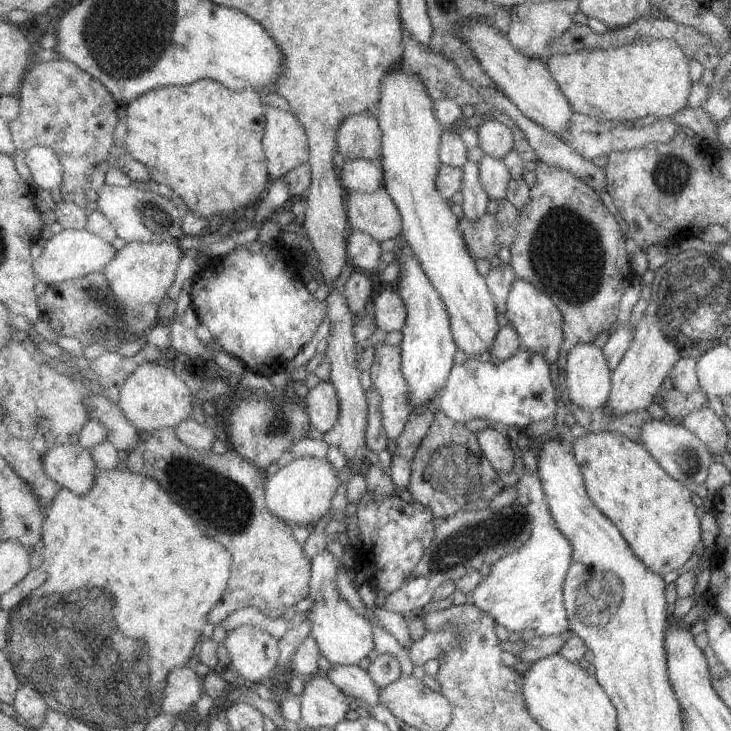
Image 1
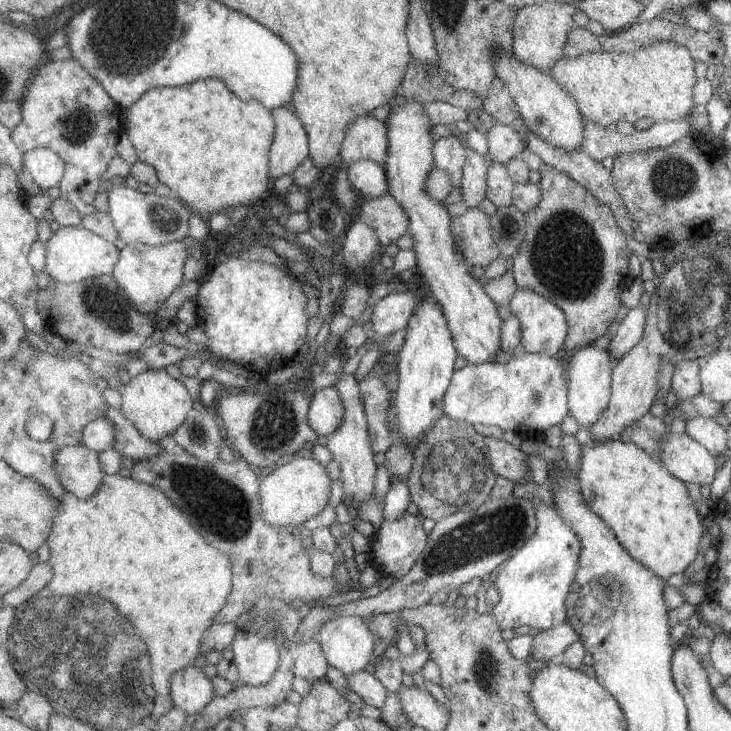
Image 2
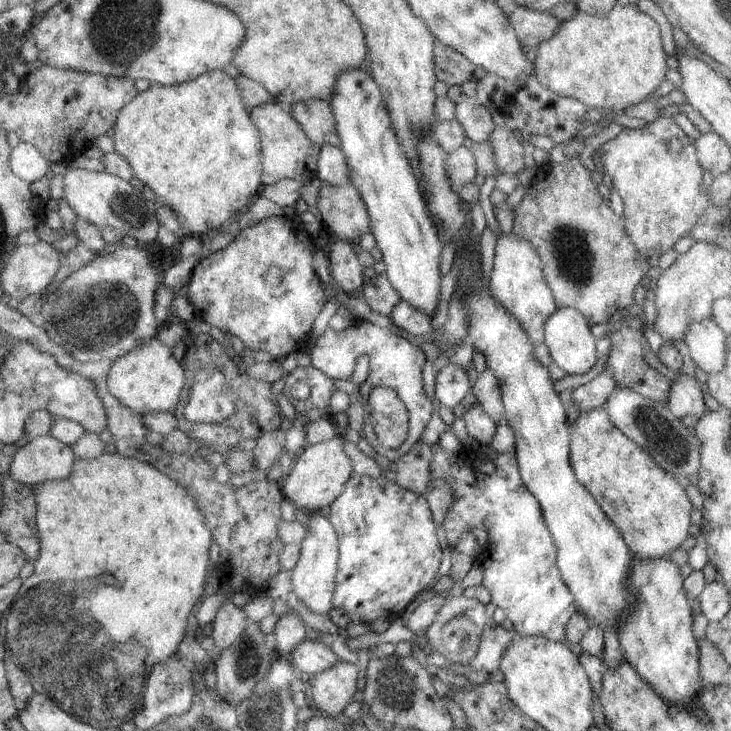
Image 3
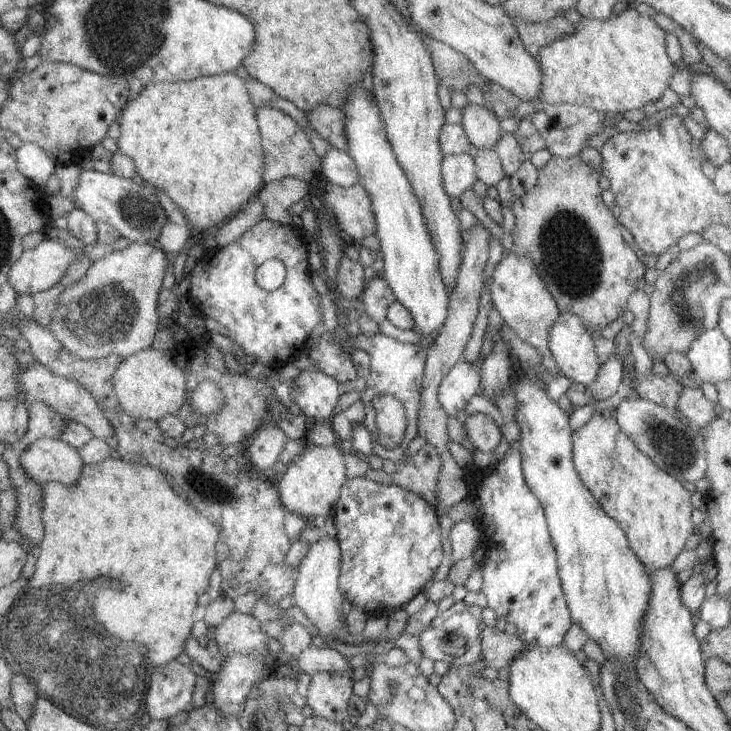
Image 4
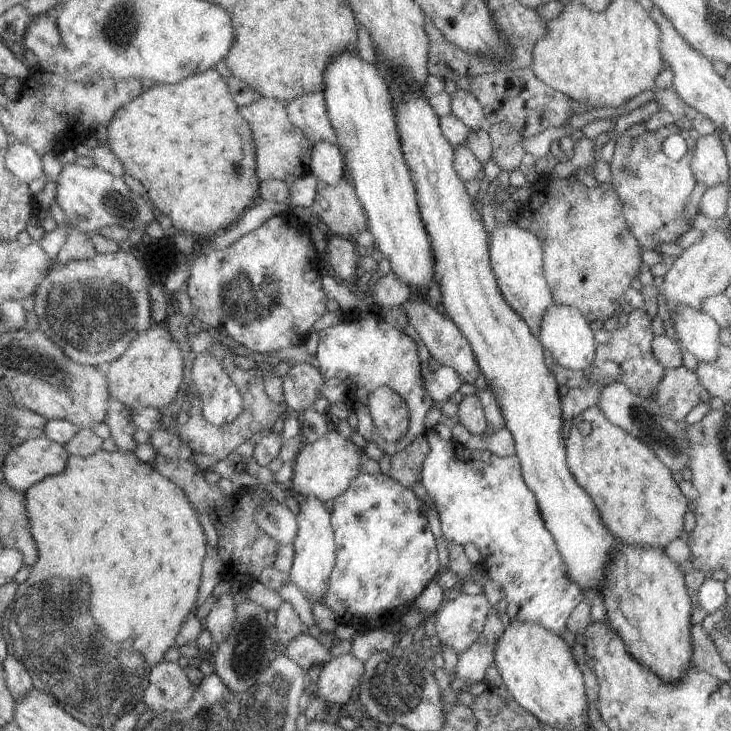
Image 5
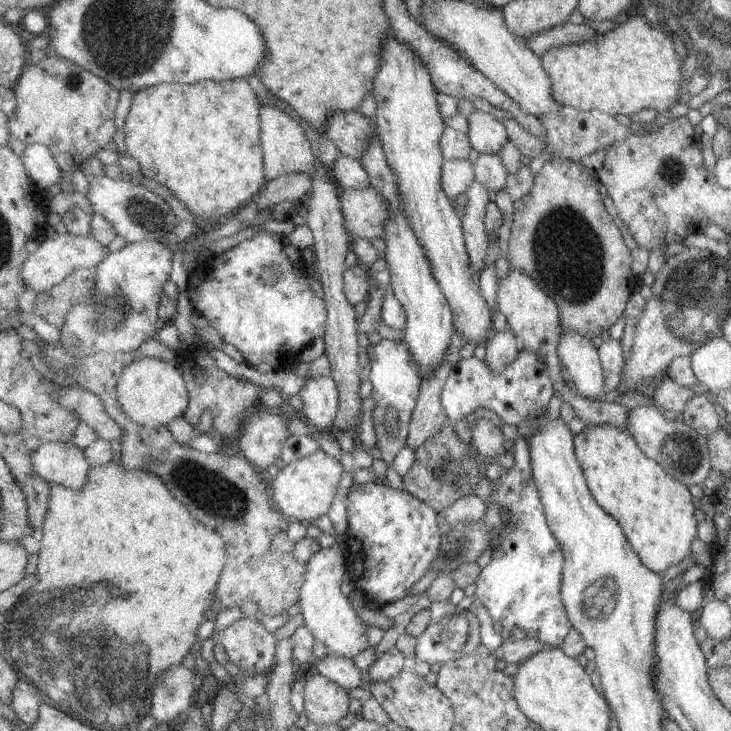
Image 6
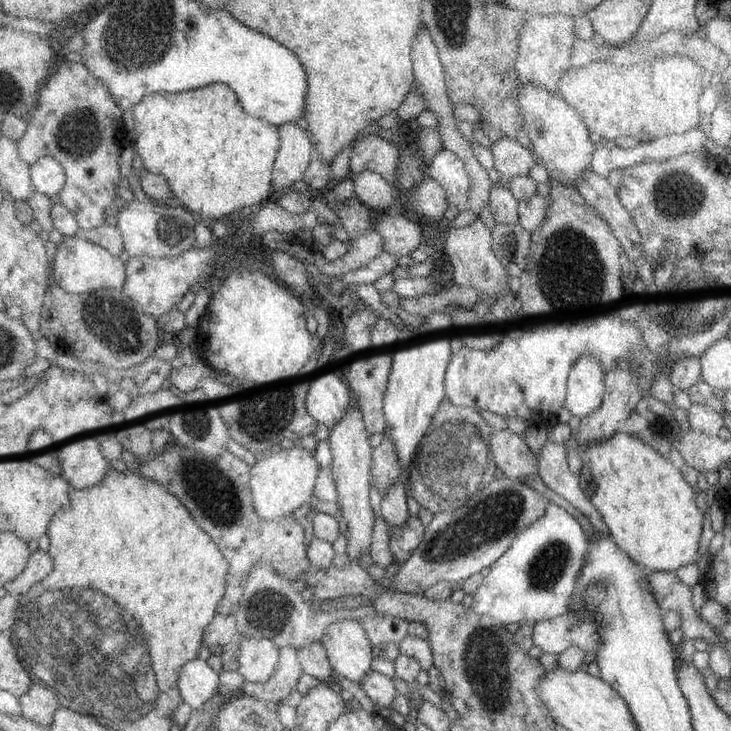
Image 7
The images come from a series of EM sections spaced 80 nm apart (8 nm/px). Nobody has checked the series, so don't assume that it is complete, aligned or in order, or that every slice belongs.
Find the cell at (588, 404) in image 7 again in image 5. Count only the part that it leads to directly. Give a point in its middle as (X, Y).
(563, 333)

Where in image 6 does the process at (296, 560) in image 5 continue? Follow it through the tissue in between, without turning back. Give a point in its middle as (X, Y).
(329, 616)

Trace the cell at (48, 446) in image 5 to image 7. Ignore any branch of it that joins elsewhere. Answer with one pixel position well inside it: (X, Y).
(83, 463)

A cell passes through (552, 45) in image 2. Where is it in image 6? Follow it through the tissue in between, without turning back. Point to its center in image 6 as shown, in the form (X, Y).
(527, 16)

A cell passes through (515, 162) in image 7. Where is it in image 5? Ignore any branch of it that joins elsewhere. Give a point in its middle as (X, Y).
(463, 105)

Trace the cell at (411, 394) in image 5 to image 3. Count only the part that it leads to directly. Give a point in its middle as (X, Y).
(394, 363)

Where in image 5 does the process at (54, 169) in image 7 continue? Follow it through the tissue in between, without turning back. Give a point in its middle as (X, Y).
(23, 160)

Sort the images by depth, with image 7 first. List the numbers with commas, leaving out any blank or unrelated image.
7, 2, 1, 6, 4, 3, 5

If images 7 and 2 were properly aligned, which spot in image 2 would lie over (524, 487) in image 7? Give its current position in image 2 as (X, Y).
(526, 500)

